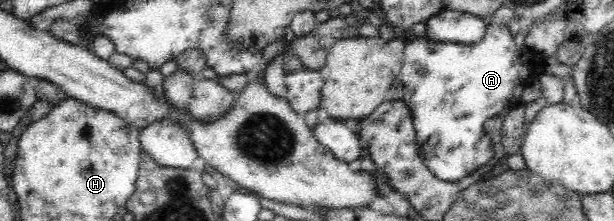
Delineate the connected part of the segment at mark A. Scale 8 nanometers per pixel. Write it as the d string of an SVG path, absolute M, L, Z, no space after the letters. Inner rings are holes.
M490 23L483 41L477 43L477 45L460 45L459 43L443 43L433 42L426 37L418 37L412 41L408 41L404 52L403 63L400 69L400 78L403 83L404 95L402 100L409 106L412 113L412 123L414 124L414 130L417 138L417 148L421 159L426 163L426 166L435 174L437 179L443 181L459 181L467 175L471 175L478 167L485 165L494 156L494 145L492 139L486 134L485 126L487 123L496 116L506 115L508 110L516 104L521 103L521 93L526 86L531 85L533 81L539 80L543 73L543 61L544 57L531 53L527 48L517 49L515 46L513 36L509 32L507 27L500 27L495 23Z

